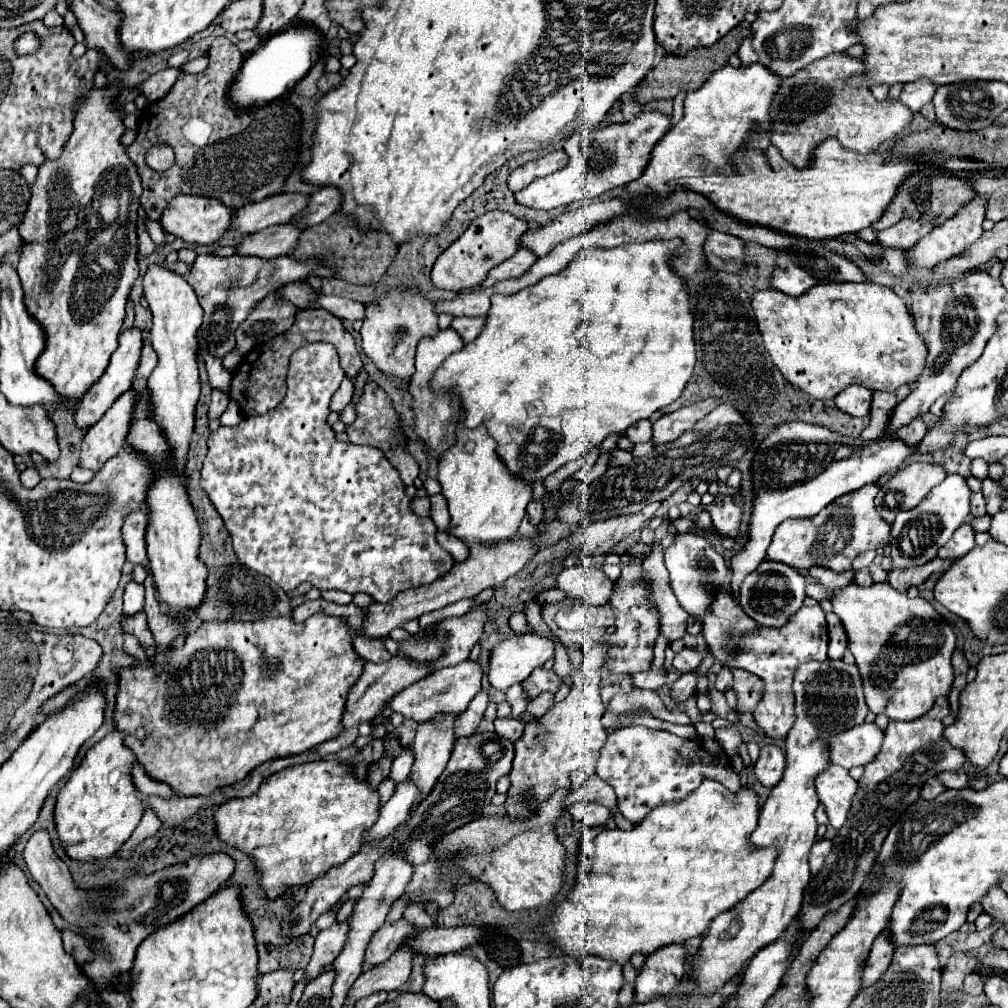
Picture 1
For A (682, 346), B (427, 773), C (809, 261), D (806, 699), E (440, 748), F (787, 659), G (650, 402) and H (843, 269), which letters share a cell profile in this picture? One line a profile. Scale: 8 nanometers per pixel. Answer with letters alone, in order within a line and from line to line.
A G
B E
C H
D
F

